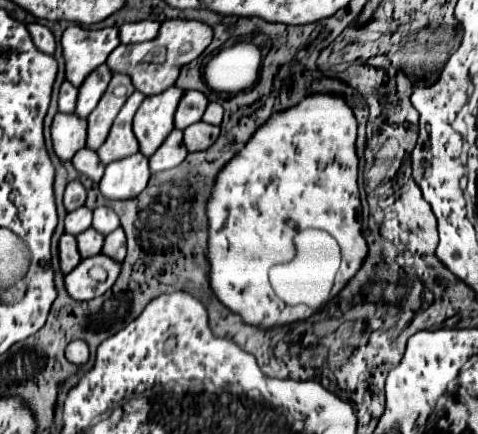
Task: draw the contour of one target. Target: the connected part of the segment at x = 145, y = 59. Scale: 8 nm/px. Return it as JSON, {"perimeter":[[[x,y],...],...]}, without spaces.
{"perimeter":[[[182,18],[166,20],[162,24],[156,40],[142,42],[142,44],[126,44],[126,46],[120,44],[110,54],[110,60],[106,60],[106,64],[112,68],[112,72],[128,74],[138,92],[152,96],[152,94],[160,94],[166,88],[174,86],[174,82],[178,80],[178,74],[180,74],[180,68],[186,66],[188,62],[196,60],[210,46],[212,38],[214,38],[214,30],[212,30],[212,26],[208,26],[204,22],[182,20]]]}

